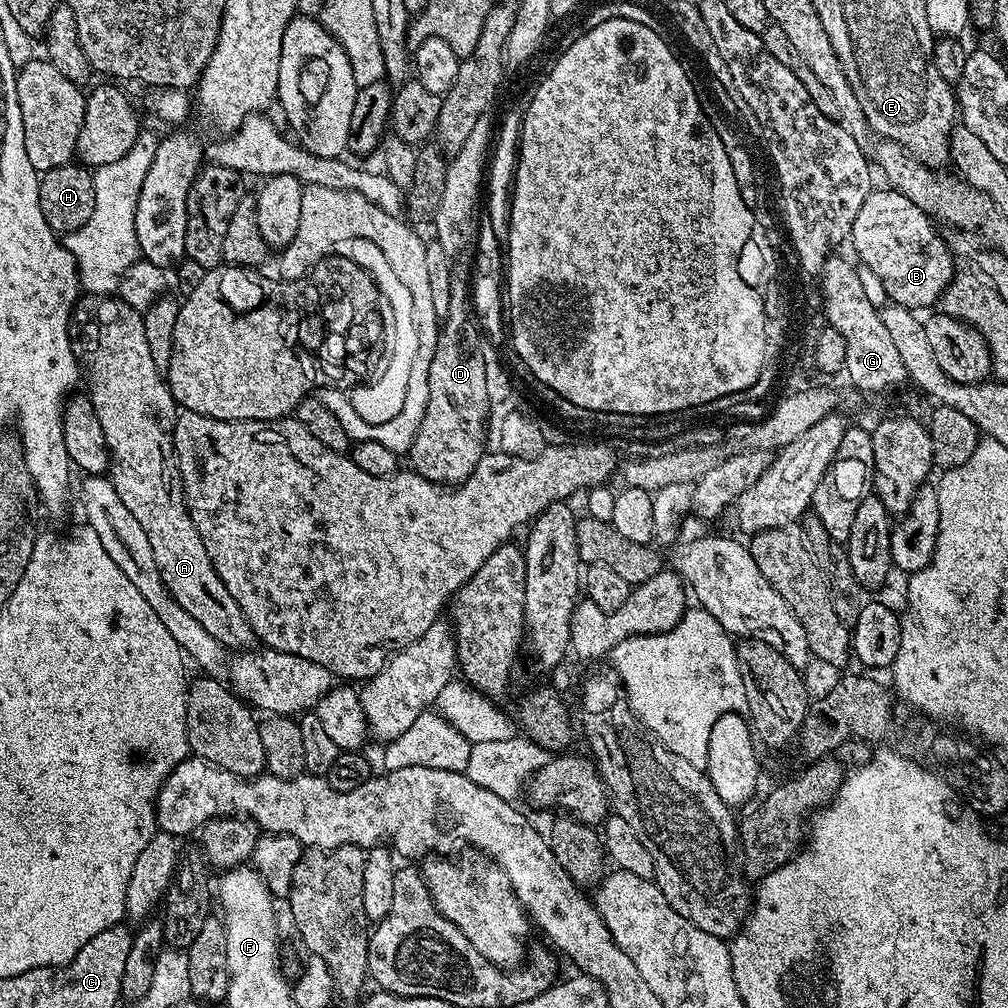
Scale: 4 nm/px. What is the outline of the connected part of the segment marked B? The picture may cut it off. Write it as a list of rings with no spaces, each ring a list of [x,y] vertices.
[[[871,191],[853,220],[850,245],[852,244],[853,250],[856,251],[855,259],[879,277],[891,303],[901,304],[904,308],[921,310],[920,308],[928,308],[931,304],[933,307],[939,301],[948,281],[952,279],[954,268],[944,242],[926,213],[920,209],[916,212],[892,212],[896,210],[896,206],[900,206],[903,197],[902,194],[892,191]]]

